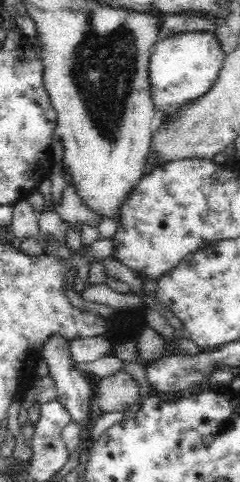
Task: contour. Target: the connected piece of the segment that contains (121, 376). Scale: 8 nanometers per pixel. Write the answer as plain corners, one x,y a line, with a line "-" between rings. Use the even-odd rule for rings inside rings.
125,371
101,379
96,396
97,406
103,414
127,411
131,405
140,402
139,387

